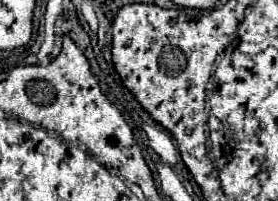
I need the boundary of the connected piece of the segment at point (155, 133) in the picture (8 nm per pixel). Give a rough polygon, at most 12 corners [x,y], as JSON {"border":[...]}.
{"border":[[144,124],[148,144],[164,162],[176,164],[172,136],[158,124]]}

